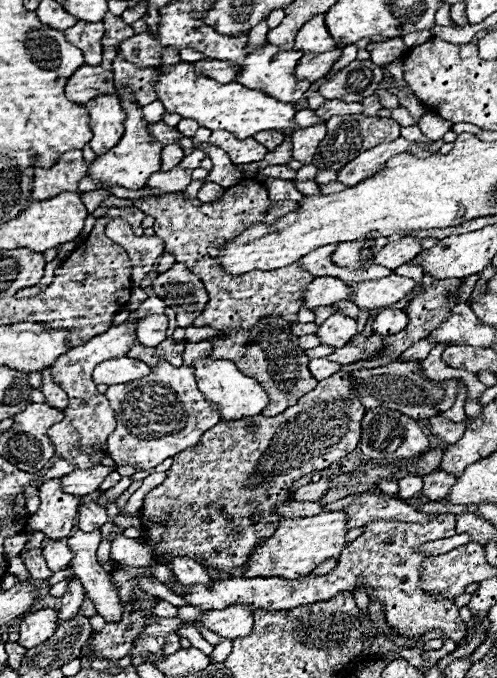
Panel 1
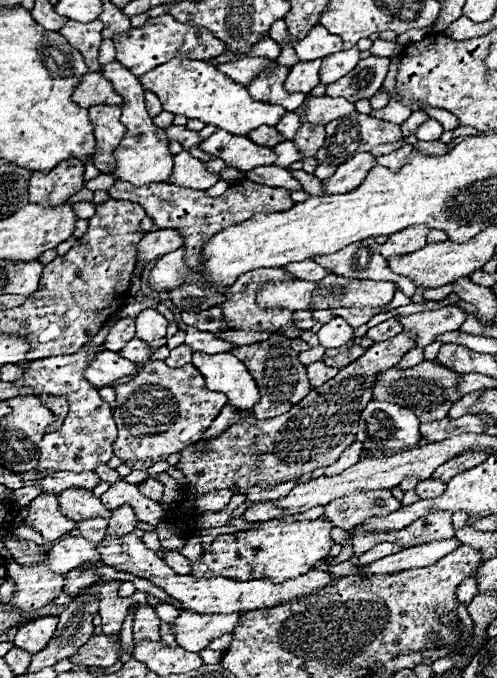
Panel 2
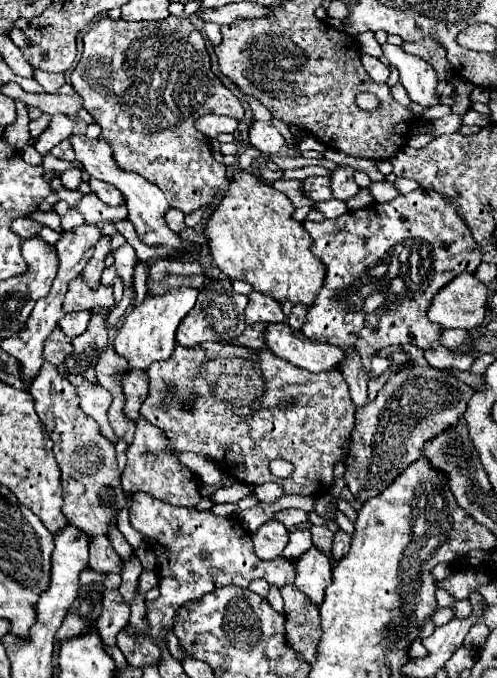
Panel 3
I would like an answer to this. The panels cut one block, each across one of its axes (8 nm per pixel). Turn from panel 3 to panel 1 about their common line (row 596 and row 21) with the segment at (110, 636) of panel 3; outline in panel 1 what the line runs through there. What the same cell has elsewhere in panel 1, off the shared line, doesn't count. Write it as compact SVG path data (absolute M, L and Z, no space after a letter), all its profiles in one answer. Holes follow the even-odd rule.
M110 12L104 16L102 22L104 22L104 28L106 28L104 38L102 38L102 46L104 46L104 48L108 48L108 46L118 46L120 42L124 42L126 38L130 38L130 36L134 34L134 30L132 30L128 24L124 24L120 16L114 16L114 14L110 14Z

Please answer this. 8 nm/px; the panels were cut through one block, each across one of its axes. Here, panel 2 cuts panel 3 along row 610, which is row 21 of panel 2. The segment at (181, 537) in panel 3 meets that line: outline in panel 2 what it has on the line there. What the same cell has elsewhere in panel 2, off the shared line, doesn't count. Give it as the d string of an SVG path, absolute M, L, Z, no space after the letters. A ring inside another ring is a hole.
M170 14L150 18L142 28L120 32L112 40L116 46L116 60L122 66L130 68L132 74L136 74L136 76L146 74L148 70L152 70L164 62L170 62L170 58L184 56L184 58L210 60L210 58L216 58L216 54L222 54L226 50L226 46L218 38L214 38L206 28L180 24Z

